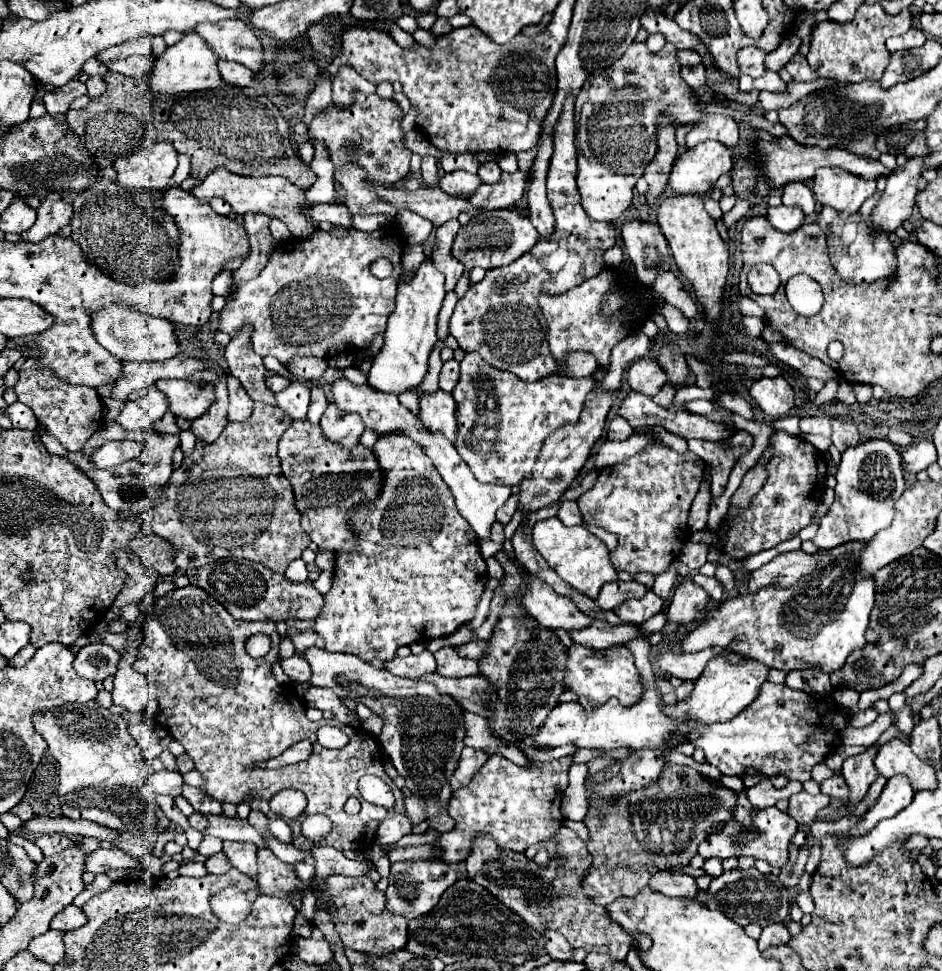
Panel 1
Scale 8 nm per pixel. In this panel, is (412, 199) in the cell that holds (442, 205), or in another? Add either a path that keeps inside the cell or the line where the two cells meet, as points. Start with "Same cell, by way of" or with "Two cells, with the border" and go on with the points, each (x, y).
Same cell, by way of (419, 206)

